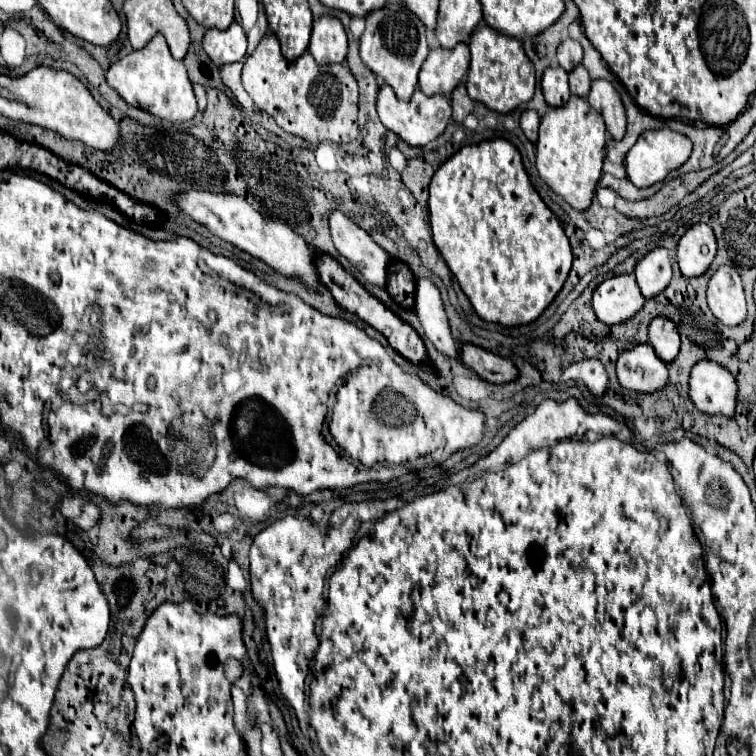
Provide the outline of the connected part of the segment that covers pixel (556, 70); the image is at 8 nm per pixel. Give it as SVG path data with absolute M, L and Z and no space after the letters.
M548 67L542 75L542 93L550 107L562 107L570 99L568 73L560 67Z

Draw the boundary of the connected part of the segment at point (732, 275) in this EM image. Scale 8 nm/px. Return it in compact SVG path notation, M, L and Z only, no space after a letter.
M720 267L708 283L708 305L724 325L740 325L746 319L746 297L740 275L732 267Z

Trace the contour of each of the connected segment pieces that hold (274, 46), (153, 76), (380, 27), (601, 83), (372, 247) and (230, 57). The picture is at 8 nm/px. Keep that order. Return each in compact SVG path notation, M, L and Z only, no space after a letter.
M270 33L260 41L252 57L242 67L242 85L254 103L274 117L290 135L314 145L322 141L350 143L358 137L358 85L346 65L316 65L310 53L296 61L286 61L280 53L278 39Z
M158 33L152 37L150 45L146 45L140 51L132 51L130 55L116 61L106 71L106 81L116 93L132 107L138 107L154 117L168 119L168 121L190 121L198 113L198 105L194 99L192 83L188 79L186 67L182 61L176 61L164 41L164 37Z
M392 3L368 13L364 19L366 29L360 37L360 57L364 57L364 63L376 73L376 77L380 77L382 83L388 83L396 91L400 101L408 101L418 87L418 73L428 55L424 25L420 25L418 17L412 17L404 5Z
M604 79L592 81L588 103L596 113L602 115L608 135L612 139L620 141L626 133L626 113L624 113L622 99L620 99L618 91L612 87L612 83L608 83Z
M340 211L330 215L330 231L338 253L346 257L368 283L386 287L388 267L392 261L390 255L378 243L374 243L364 229L360 229Z
M234 21L226 31L206 29L204 33L204 51L216 65L236 63L246 55L246 33Z

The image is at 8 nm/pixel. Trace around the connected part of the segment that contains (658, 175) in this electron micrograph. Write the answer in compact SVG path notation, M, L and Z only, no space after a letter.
M670 129L644 131L638 137L636 145L626 155L624 165L626 165L626 171L628 171L628 179L640 189L652 187L654 183L664 181L670 171L684 165L690 157L690 151L692 151L692 141L688 141L688 137L684 137L682 133L676 133L676 131L670 131Z

